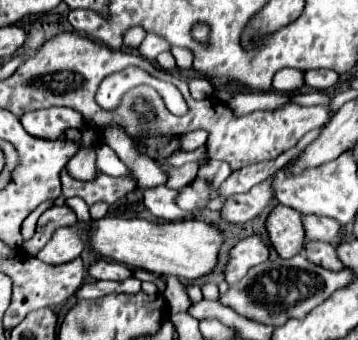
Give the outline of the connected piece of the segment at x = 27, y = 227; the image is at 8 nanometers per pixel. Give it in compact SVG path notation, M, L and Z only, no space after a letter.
M51 200L43 202L33 212L29 214L29 216L24 220L21 225L21 234L23 239L30 239L34 235L38 218L53 204L54 202Z

